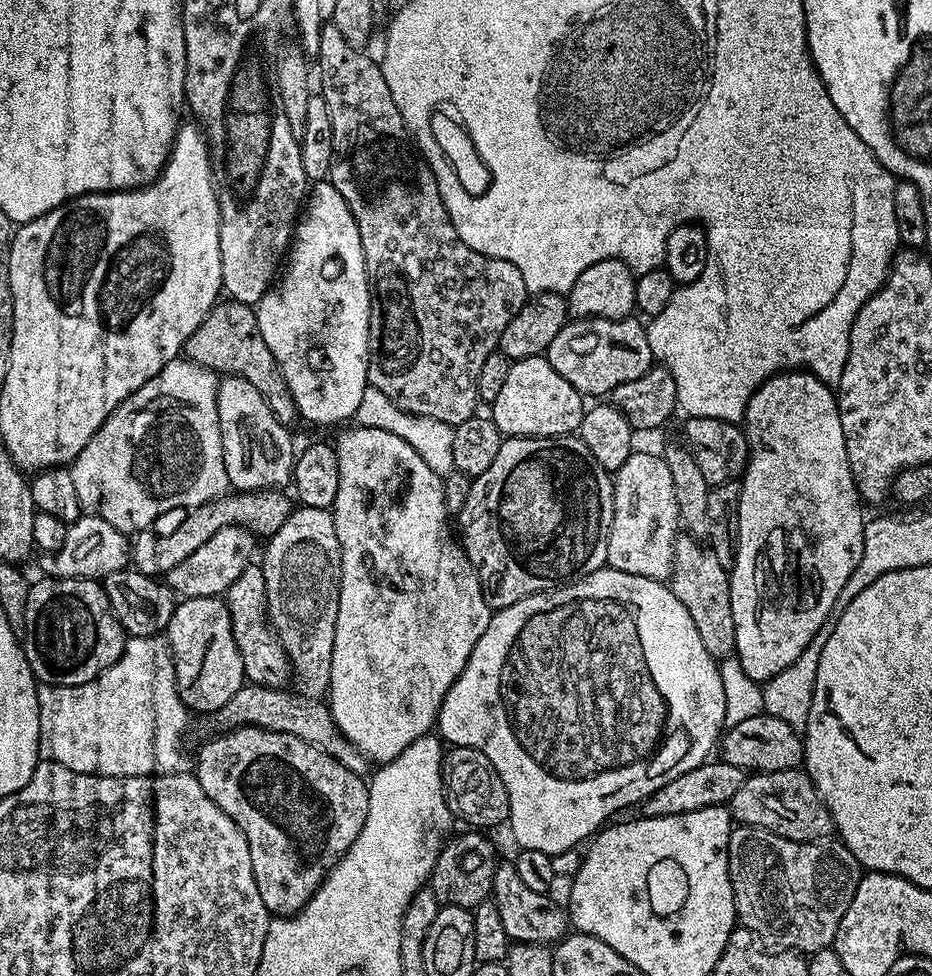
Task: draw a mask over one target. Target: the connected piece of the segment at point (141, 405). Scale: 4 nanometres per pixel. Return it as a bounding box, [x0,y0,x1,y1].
[71,363,230,533]

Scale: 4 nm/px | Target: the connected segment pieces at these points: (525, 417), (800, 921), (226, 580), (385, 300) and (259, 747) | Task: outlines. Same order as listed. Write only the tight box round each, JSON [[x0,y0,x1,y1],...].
[[490,355,586,438],[728,826,862,954],[166,524,260,597],[318,22,530,426],[194,726,368,914]]

